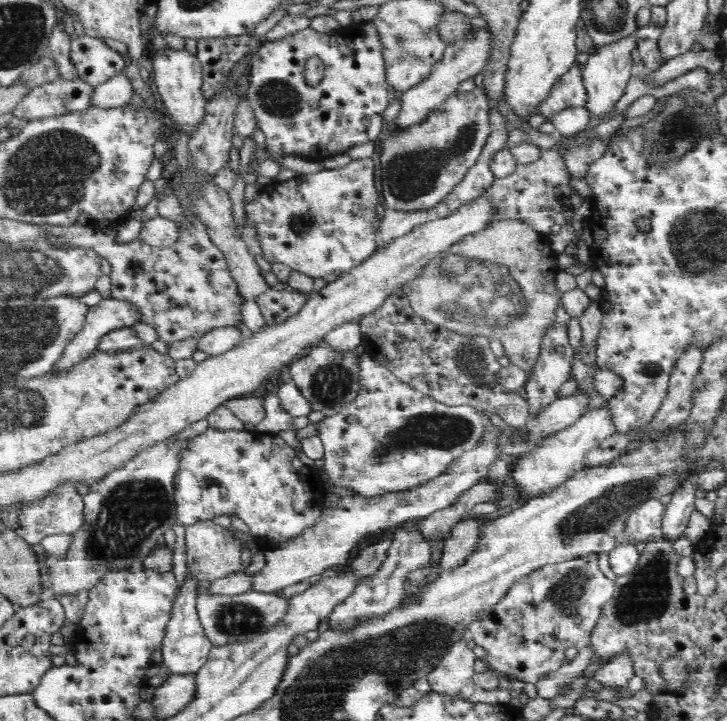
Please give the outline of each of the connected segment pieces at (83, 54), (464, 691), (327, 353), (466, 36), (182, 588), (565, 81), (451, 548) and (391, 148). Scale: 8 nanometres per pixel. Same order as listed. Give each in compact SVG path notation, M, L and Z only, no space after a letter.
M85 34L70 42L70 61L78 78L95 87L122 73L129 60L104 41Z
M462 632L460 640L448 644L444 656L440 658L435 667L428 673L427 680L431 684L431 690L440 694L446 694L452 698L461 698L462 700L472 702L504 702L508 705L510 702L510 691L504 689L504 694L490 694L484 696L484 700L476 696L476 685L472 681L474 676L474 662L476 657L470 647L469 633Z
M325 341L306 350L289 366L293 383L300 389L303 397L312 404L314 412L322 412L324 416L334 416L341 408L352 402L362 388L360 362L365 351L362 346L342 352L335 350Z
M444 8L444 14L438 20L437 32L443 39L446 46L452 46L458 41L474 40L476 32L479 29L472 26L472 22L468 22L468 17L460 12Z
M186 571L186 578L179 586L177 596L173 602L170 620L167 622L164 638L162 640L161 653L164 666L172 672L172 675L195 674L208 660L208 655L213 647L206 636L202 623L197 613L196 598L197 580Z
M574 63L571 69L556 81L551 95L537 108L537 114L550 118L552 114L574 106L584 107L586 88L582 80L582 67Z
M466 517L451 530L452 536L444 543L440 570L449 571L461 567L474 552L479 538L479 521Z
M475 87L469 92L450 95L440 108L428 115L420 124L403 128L399 136L389 135L383 140L381 152L381 187L384 205L406 212L424 211L442 202L464 178L469 168L479 159L491 135L491 109L486 89Z

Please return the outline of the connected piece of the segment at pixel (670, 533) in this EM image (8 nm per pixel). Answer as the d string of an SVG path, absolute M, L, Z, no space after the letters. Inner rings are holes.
M697 479L685 480L675 493L672 493L670 504L665 506L662 516L661 528L662 536L674 543L678 536L685 533L691 515L697 510L694 500L696 500Z

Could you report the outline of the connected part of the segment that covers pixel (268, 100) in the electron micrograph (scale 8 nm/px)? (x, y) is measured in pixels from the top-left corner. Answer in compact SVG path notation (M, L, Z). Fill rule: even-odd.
M373 21L358 23L358 26L354 26L354 28L341 29L332 33L320 33L311 27L304 28L304 30L296 32L295 34L284 36L281 40L264 42L252 55L250 63L251 72L250 82L247 88L247 99L254 109L257 126L265 135L266 145L262 147L266 148L268 152L272 152L274 156L302 156L306 159L308 158L320 162L331 155L347 153L353 146L370 141L377 142L378 136L380 136L380 132L382 132L382 128L384 128L383 112L388 108L388 105L392 104L394 96L396 96L397 90L387 81L383 42L380 41L380 33L378 33L378 29L376 29L376 25ZM313 55L322 58L325 63L325 75L316 87L306 82L303 72L306 61Z

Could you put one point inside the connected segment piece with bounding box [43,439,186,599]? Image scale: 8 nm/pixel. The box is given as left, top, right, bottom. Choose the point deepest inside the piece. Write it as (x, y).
(125, 513)

